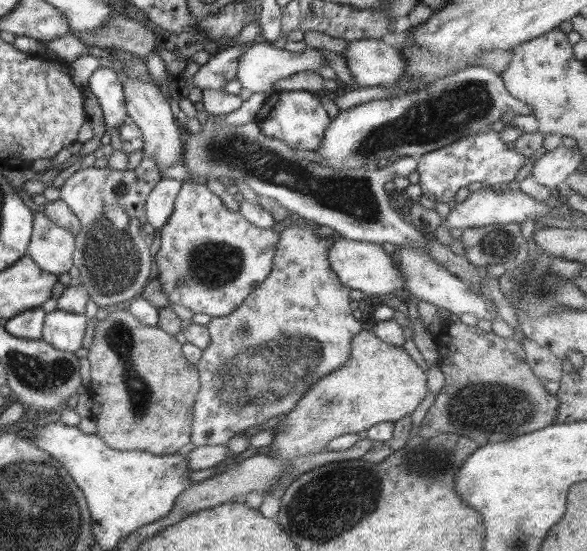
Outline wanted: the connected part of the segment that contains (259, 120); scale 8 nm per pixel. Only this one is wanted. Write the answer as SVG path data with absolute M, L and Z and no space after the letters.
M275 91L258 109L254 120L264 136L281 141L297 152L316 151L330 121L320 101L308 91Z

